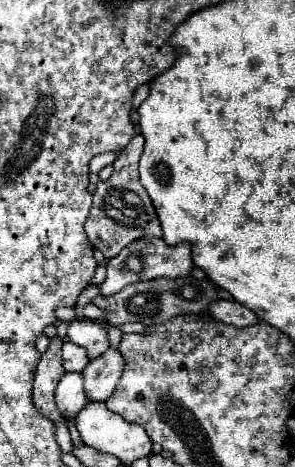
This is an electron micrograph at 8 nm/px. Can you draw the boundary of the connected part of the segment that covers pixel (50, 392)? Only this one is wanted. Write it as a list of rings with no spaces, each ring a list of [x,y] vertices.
[[[56,336],[50,340],[48,350],[42,354],[36,374],[34,374],[34,406],[40,410],[42,416],[46,416],[52,422],[68,422],[66,416],[60,414],[56,406],[56,386],[60,378],[64,376],[64,366],[62,366],[62,340]]]

